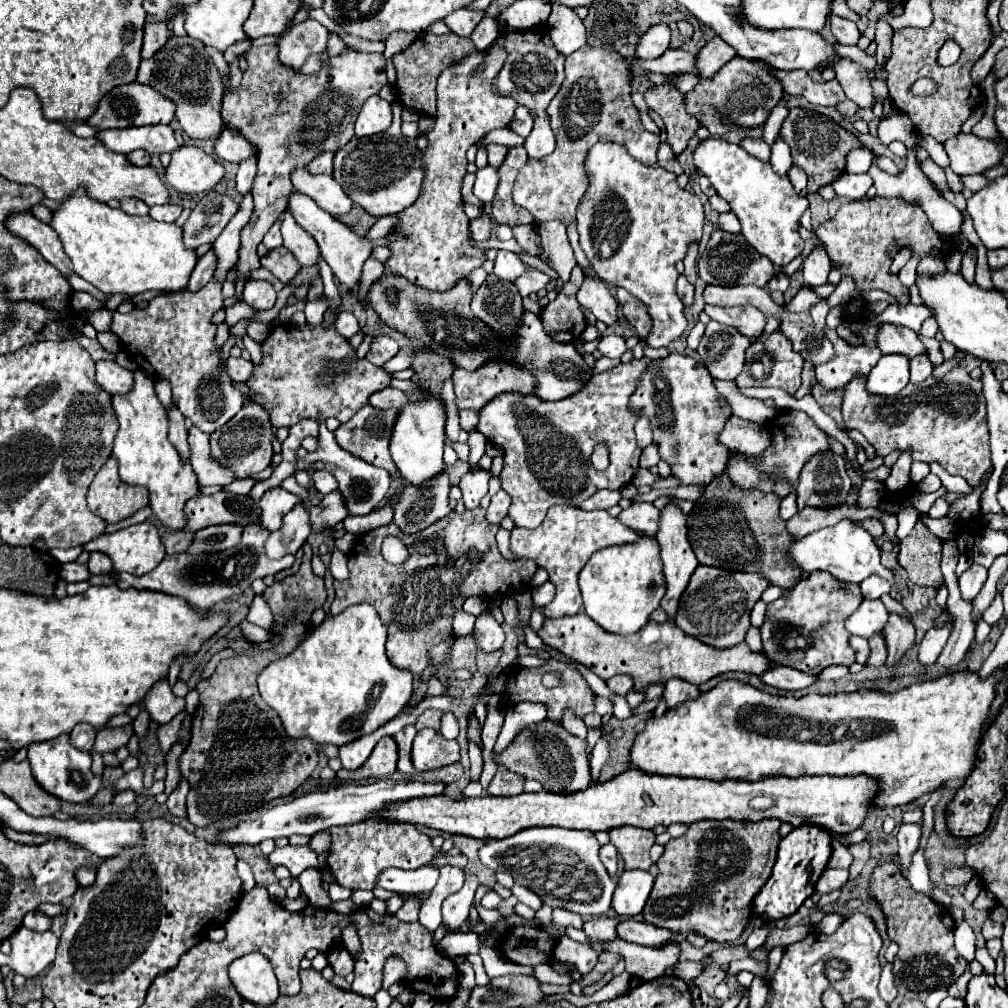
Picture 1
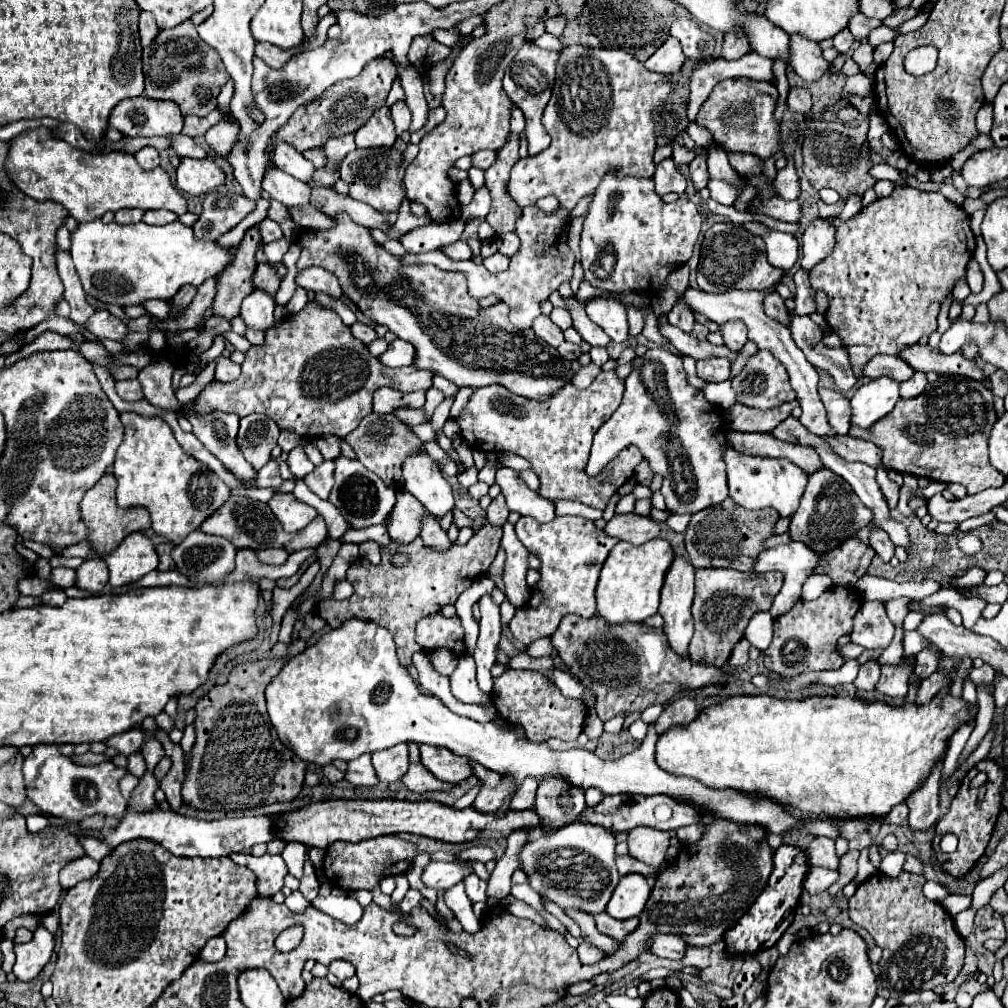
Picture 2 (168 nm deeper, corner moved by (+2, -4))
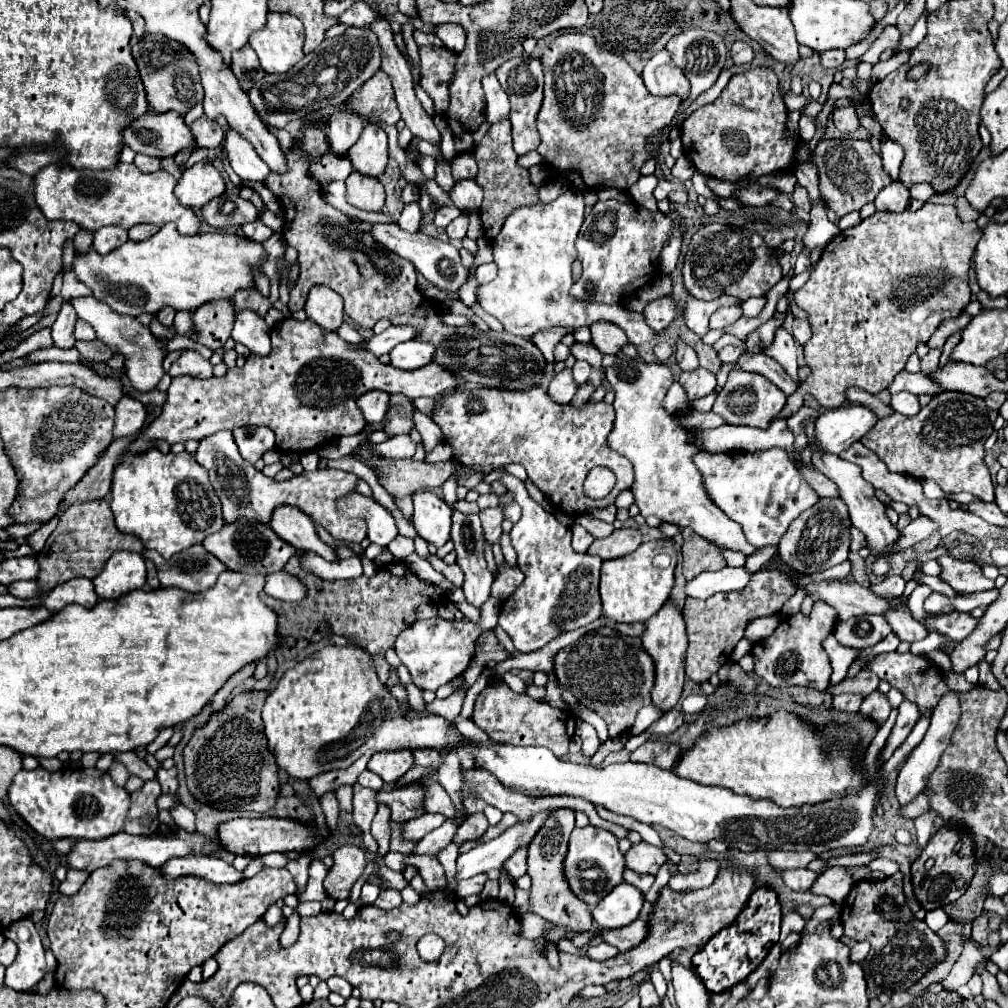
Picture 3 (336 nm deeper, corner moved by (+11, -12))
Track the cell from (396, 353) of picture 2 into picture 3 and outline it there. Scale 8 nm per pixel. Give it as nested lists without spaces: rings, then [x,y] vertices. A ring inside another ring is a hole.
[[[426,341],[400,343],[390,351],[390,363],[400,369],[418,369],[428,365],[436,355],[436,347]]]

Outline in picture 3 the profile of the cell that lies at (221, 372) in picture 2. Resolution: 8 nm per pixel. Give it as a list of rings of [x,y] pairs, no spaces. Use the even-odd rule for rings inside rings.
[[[186,349],[186,351],[182,351],[180,359],[172,363],[168,373],[170,373],[170,377],[190,375],[190,377],[196,377],[196,379],[210,379],[212,377],[212,365],[210,365],[210,361],[204,361],[200,357],[200,353]]]

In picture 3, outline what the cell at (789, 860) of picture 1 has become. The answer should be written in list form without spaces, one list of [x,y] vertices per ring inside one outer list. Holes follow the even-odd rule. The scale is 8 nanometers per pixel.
[[[760,887],[752,893],[748,905],[742,909],[740,917],[728,929],[722,929],[692,957],[692,971],[698,973],[700,981],[710,993],[724,993],[736,983],[744,981],[768,955],[772,945],[778,943],[780,935],[780,903],[776,893],[768,887]]]

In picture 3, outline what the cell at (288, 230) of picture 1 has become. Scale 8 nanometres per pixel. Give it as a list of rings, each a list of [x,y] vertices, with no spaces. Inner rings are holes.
[[[316,285],[316,289],[312,289],[304,311],[308,319],[316,321],[324,331],[334,333],[344,323],[342,297],[324,285]]]

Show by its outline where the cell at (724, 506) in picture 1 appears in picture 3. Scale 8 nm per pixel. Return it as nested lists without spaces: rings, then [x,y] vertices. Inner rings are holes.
[[[682,529],[682,535],[686,539],[682,547],[684,555],[684,577],[690,581],[702,571],[718,571],[726,567],[726,561],[722,559],[722,549],[716,549],[714,545],[708,545],[702,537],[696,537],[690,533],[690,529]]]

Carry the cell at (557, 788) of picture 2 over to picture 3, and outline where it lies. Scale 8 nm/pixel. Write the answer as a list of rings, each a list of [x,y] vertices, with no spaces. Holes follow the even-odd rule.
[[[560,809],[556,817],[548,819],[548,825],[540,829],[540,833],[532,839],[532,845],[528,847],[528,875],[532,877],[530,911],[554,925],[550,935],[544,937],[546,941],[544,949],[548,945],[558,945],[558,941],[564,939],[566,931],[578,933],[578,931],[588,931],[592,927],[592,915],[588,905],[572,893],[564,877],[564,859],[568,853],[568,839],[572,829],[574,829],[574,813],[570,809]]]

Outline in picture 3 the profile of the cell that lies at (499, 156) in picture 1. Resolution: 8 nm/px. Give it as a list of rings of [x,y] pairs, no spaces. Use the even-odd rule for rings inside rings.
[[[472,153],[468,155],[456,155],[454,161],[452,161],[452,175],[456,181],[460,179],[468,179],[468,177],[476,177],[478,175],[478,165],[476,165],[476,159]]]

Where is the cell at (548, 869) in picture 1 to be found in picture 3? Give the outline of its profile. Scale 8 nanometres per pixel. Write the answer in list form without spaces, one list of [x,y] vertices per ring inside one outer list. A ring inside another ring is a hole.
[[[594,825],[582,829],[576,827],[570,837],[570,849],[564,861],[564,871],[572,891],[590,907],[594,907],[602,897],[606,897],[616,885],[624,881],[622,873],[626,871],[626,863],[624,863],[624,853],[618,847],[618,839],[610,831],[598,829]]]

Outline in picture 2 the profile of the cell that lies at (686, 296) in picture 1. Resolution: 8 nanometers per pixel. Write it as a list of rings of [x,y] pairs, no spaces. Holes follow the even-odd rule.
[[[677,299],[675,307],[669,311],[667,319],[669,319],[671,325],[675,325],[681,331],[687,331],[687,333],[691,333],[693,323],[695,323],[695,315],[691,313],[691,309],[687,309],[687,303],[683,303],[681,299]]]

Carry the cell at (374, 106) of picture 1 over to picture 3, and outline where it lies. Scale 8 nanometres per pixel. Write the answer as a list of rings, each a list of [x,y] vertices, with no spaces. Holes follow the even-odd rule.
[[[368,123],[360,139],[348,151],[348,157],[354,169],[362,175],[378,177],[384,173],[388,163],[388,139],[386,133],[378,127]]]

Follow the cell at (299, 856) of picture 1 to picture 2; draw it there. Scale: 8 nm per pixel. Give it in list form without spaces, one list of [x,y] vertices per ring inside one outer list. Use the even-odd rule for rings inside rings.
[[[233,853],[231,859],[237,865],[249,867],[257,875],[257,893],[261,897],[273,897],[283,887],[283,877],[287,875],[287,865],[281,855],[245,855],[245,853]]]

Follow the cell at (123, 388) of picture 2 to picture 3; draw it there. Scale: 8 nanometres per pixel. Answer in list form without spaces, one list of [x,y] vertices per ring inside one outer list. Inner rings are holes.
[[[122,397],[116,405],[116,423],[114,423],[114,437],[130,437],[144,427],[146,421],[146,407],[132,397]]]

